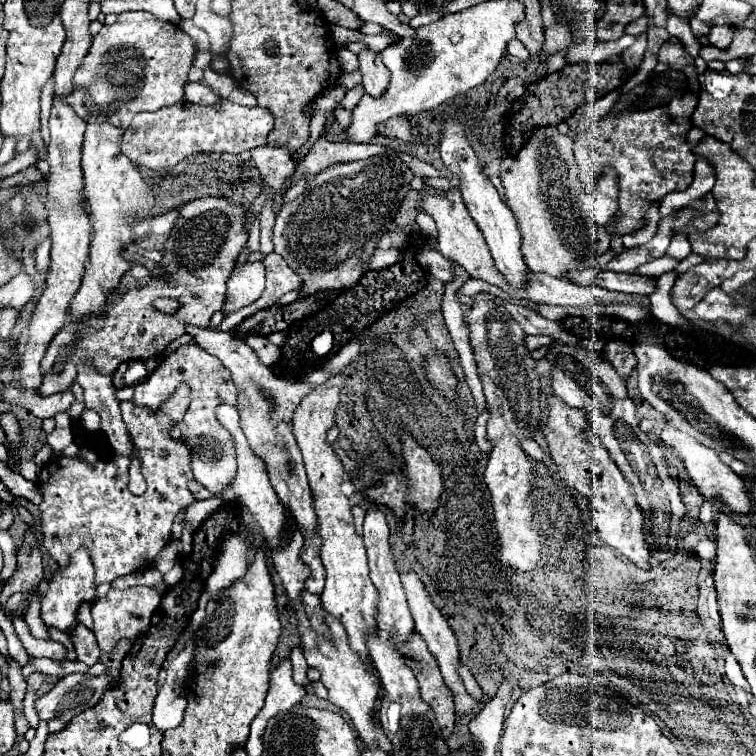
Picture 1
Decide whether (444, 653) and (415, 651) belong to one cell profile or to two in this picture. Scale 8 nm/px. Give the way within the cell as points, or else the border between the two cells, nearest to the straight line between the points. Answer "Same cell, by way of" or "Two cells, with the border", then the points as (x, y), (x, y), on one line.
Two cells, with the border (417, 633), (423, 638), (429, 653), (436, 659), (440, 672), (448, 688), (451, 690), (456, 718)

